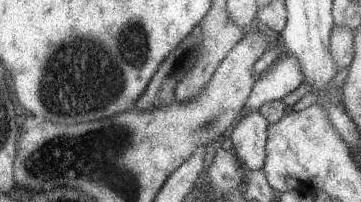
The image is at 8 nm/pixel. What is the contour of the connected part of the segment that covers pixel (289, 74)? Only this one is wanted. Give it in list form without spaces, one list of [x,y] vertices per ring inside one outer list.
[[[283,49],[282,53],[267,67],[261,77],[253,82],[249,96],[244,102],[242,112],[235,122],[245,113],[258,111],[260,107],[274,100],[284,99],[302,82],[302,70],[296,54],[290,54]]]

